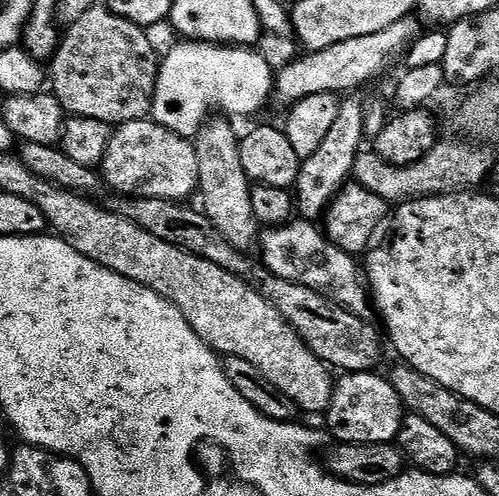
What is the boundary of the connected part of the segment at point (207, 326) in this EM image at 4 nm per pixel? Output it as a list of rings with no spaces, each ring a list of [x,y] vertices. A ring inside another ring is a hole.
[[[50,204],[44,211],[44,215],[49,227],[84,257],[106,262],[108,267],[114,268],[118,274],[153,288],[161,296],[167,296],[178,306],[178,310],[182,310],[186,322],[190,322],[198,338],[205,340],[217,354],[223,354],[225,357],[237,356],[238,359],[245,360],[250,367],[257,368],[261,378],[269,380],[285,396],[282,396],[285,401],[293,405],[296,403],[302,411],[327,413],[334,387],[333,369],[310,351],[308,343],[292,329],[288,320],[282,318],[282,314],[278,314],[276,307],[257,288],[247,284],[242,277],[227,272],[221,264],[215,264],[213,260],[188,252],[177,243],[168,243],[152,235],[139,223],[118,212],[117,214],[110,212],[84,214],[81,218],[78,213],[72,212],[67,218],[60,218],[60,204]]]

